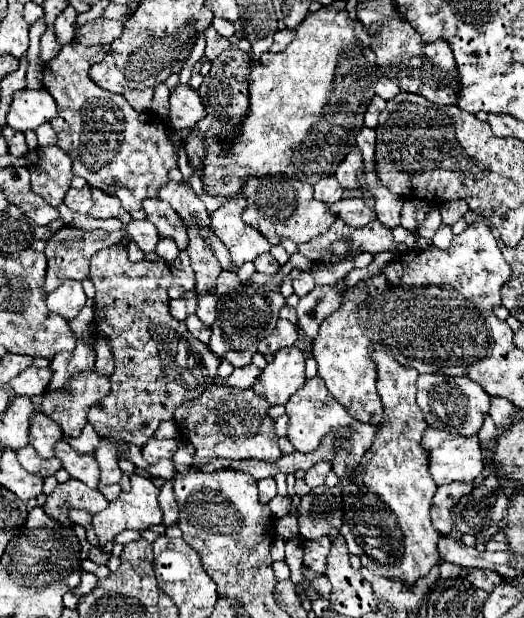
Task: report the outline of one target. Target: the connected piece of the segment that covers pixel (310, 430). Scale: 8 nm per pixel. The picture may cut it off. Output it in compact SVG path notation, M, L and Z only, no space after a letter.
M312 377L306 379L306 383L302 385L300 391L296 391L288 403L286 403L286 413L290 417L290 425L288 425L288 439L294 445L296 451L300 453L312 453L316 451L316 447L322 443L324 435L330 433L334 429L334 425L340 427L349 426L354 417L346 411L346 407L342 407L342 403L338 403L330 391L326 389L326 385L322 383L320 377Z

